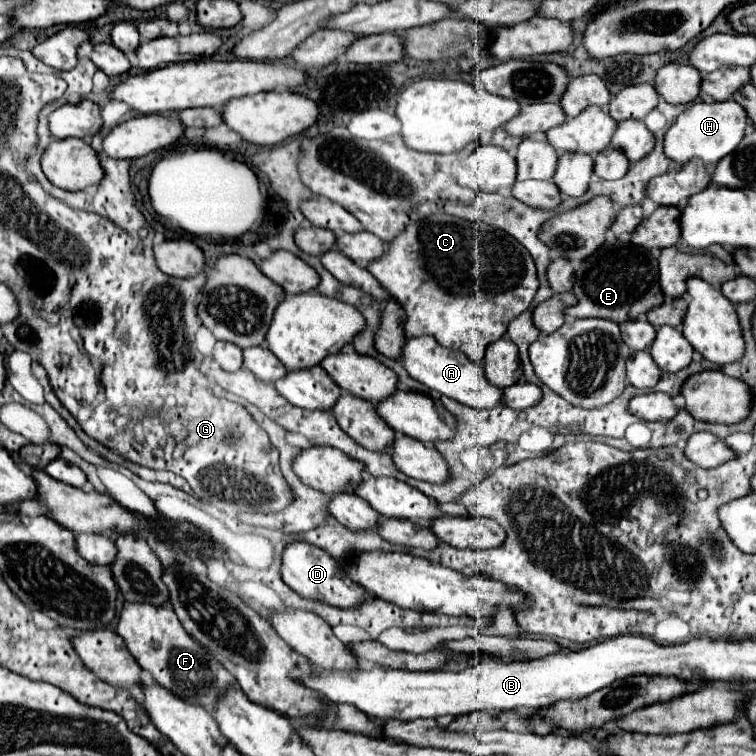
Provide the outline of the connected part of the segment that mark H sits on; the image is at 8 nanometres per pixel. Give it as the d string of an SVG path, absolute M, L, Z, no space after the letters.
M729 99L723 103L695 103L691 109L683 111L673 127L665 135L665 155L673 159L675 163L687 163L691 159L701 159L707 165L713 165L721 161L725 155L729 155L745 137L747 129L747 113L745 109Z

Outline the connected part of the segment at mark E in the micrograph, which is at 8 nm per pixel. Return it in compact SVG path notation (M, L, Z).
M611 237L605 245L587 259L589 269L585 277L577 277L573 293L577 295L577 305L565 309L569 317L601 317L615 323L635 321L637 317L651 311L651 307L663 305L663 291L659 287L659 265L657 259L643 247L623 239Z

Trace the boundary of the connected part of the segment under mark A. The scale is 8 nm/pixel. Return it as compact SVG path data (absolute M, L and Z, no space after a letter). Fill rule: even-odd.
M431 335L407 339L407 345L403 349L403 365L413 379L463 405L471 405L475 409L493 409L503 399L503 389L487 383L481 365L471 363L471 359L467 359L467 355L463 355L461 351L451 351L439 345Z

